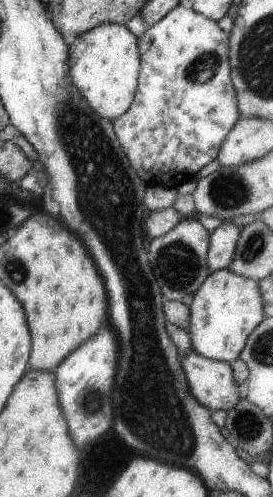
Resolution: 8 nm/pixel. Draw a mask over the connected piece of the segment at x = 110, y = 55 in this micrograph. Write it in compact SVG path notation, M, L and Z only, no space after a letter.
M104 23L72 38L69 41L68 48L68 68L70 69L72 82L80 90L83 98L87 99L96 114L102 119L113 121L124 112L127 112L138 87L141 63L138 38L133 35L133 32L130 32L129 28L123 24Z

